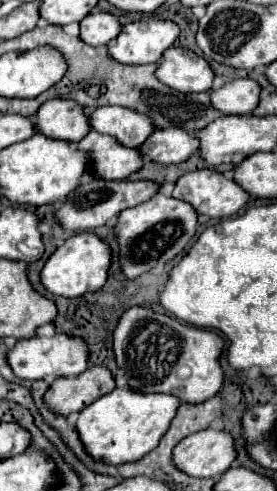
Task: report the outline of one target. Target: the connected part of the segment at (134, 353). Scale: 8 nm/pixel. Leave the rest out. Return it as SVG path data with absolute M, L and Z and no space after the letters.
M134 305L120 317L114 329L116 363L134 391L142 393L172 393L182 401L202 403L216 395L224 381L220 365L226 341L210 329L194 329L176 317Z

